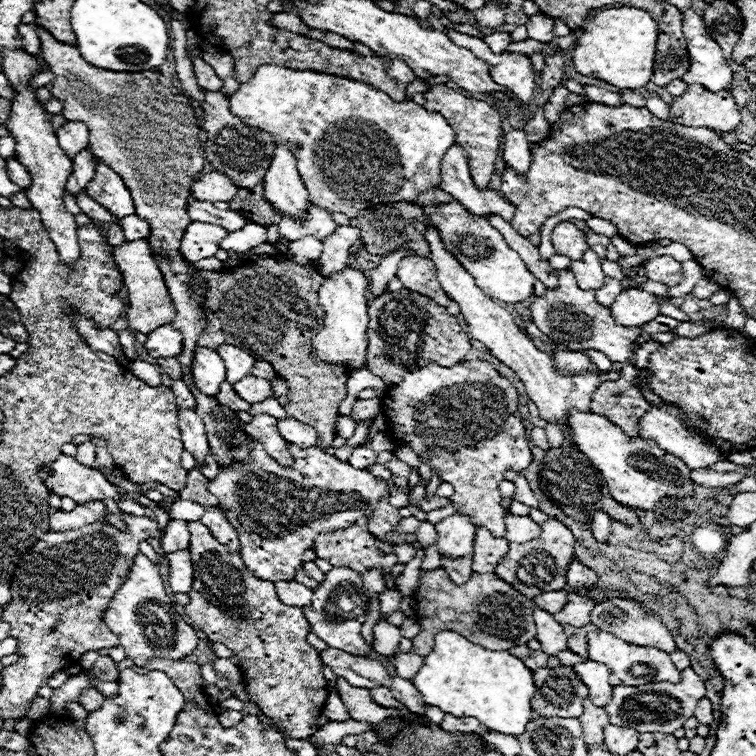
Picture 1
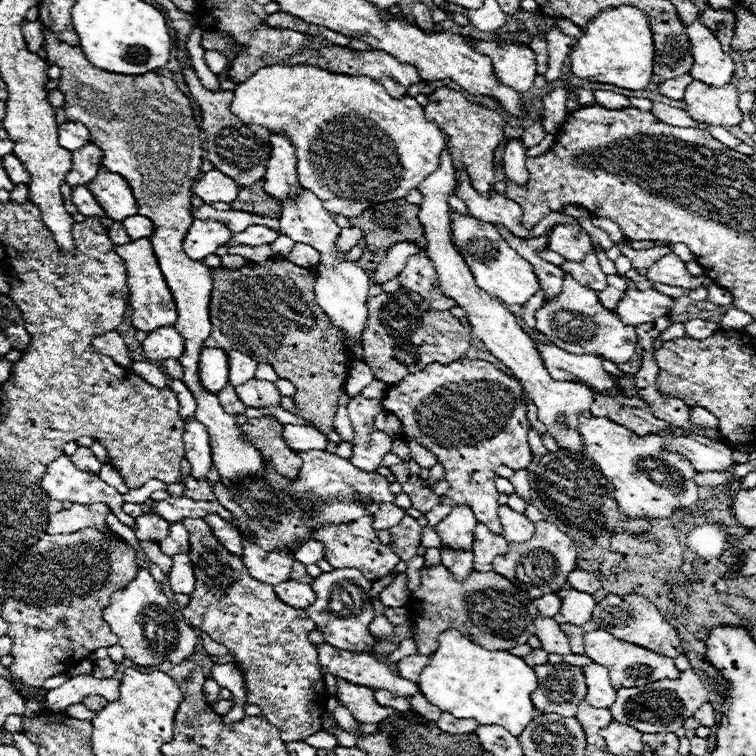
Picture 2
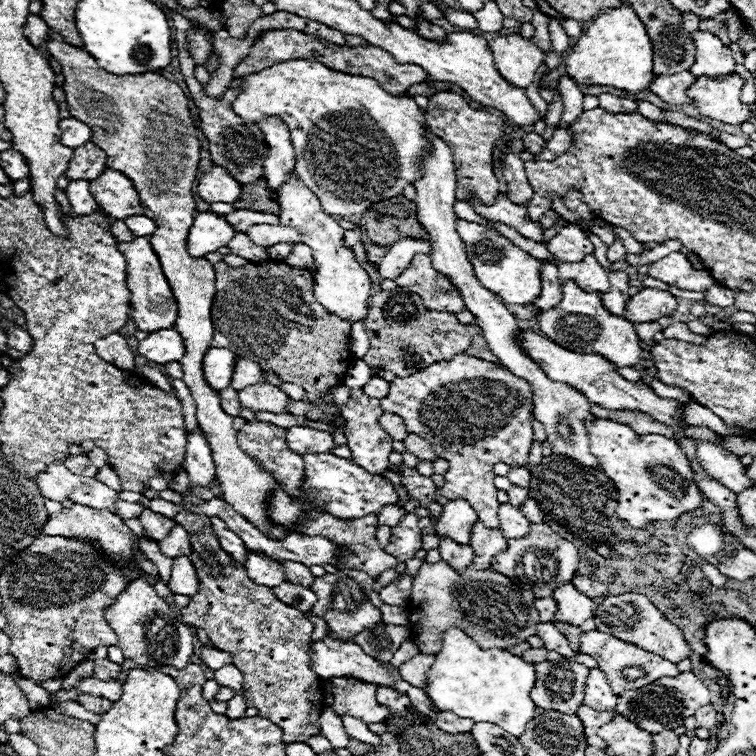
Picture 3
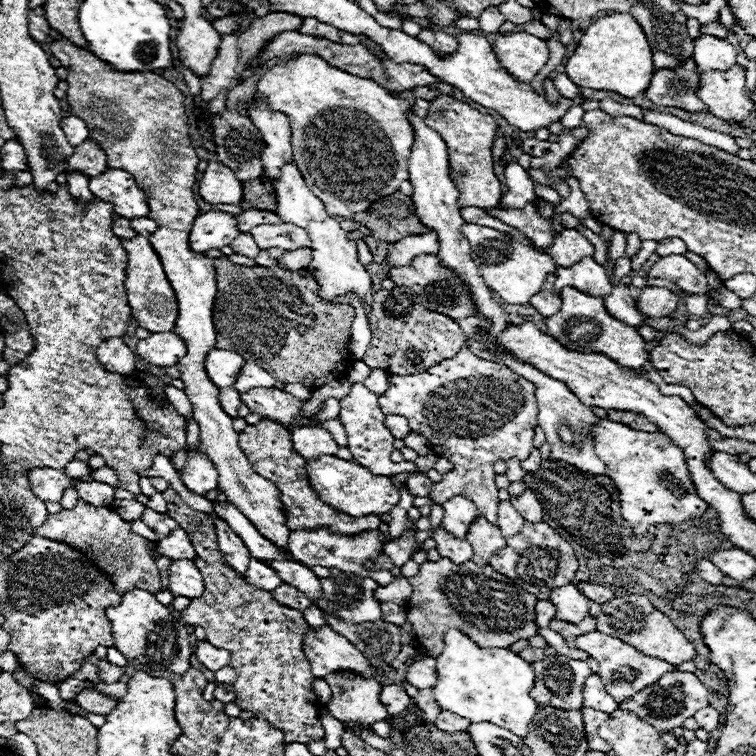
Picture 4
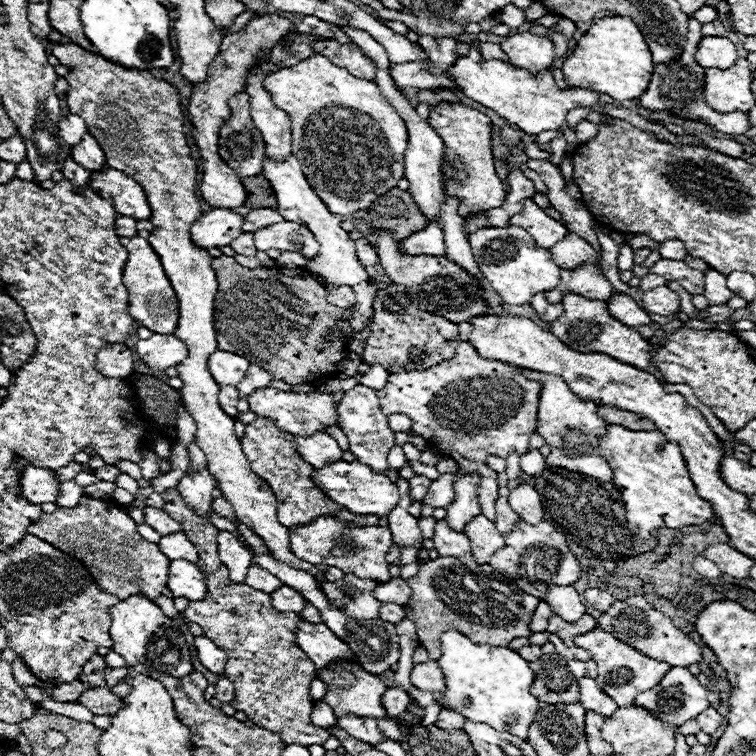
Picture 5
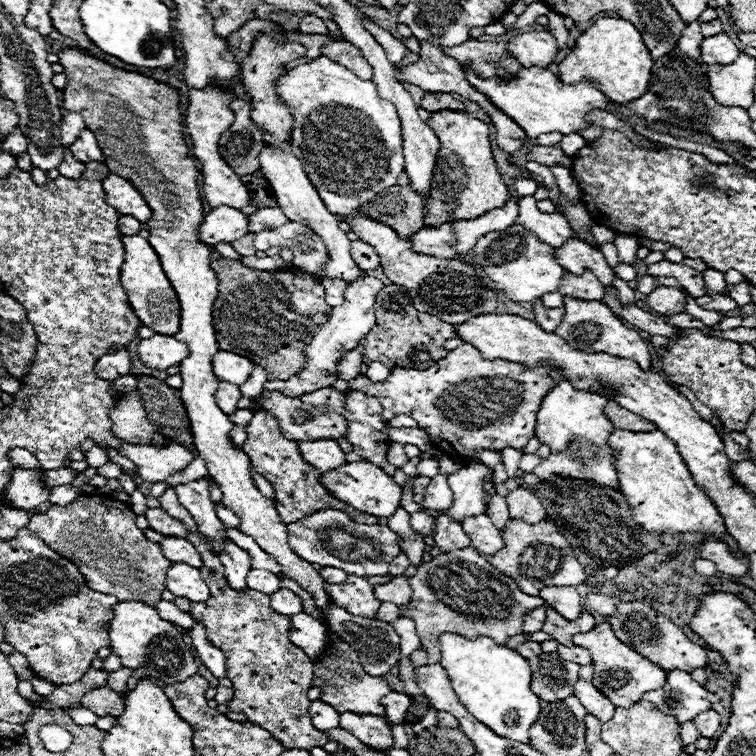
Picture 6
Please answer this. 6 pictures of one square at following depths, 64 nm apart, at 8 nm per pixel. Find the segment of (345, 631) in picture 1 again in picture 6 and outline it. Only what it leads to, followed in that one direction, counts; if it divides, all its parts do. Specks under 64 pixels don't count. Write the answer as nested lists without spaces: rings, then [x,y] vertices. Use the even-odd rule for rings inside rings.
[[[348,576],[344,584],[324,584],[324,590],[330,596],[330,602],[344,608],[346,612],[376,618],[380,600],[374,596],[372,586],[366,578]]]

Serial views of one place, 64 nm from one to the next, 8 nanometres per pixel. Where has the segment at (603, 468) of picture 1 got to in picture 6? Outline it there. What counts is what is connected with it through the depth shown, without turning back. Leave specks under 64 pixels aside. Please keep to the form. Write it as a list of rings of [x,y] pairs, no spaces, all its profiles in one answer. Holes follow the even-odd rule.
[[[616,428],[608,438],[608,446],[614,452],[620,492],[626,496],[628,506],[632,510],[632,520],[636,524],[640,524],[646,532],[700,530],[704,534],[722,536],[724,538],[722,542],[728,544],[732,552],[742,554],[738,544],[726,532],[724,520],[716,510],[714,502],[696,486],[674,442],[670,442],[660,430],[628,432]]]

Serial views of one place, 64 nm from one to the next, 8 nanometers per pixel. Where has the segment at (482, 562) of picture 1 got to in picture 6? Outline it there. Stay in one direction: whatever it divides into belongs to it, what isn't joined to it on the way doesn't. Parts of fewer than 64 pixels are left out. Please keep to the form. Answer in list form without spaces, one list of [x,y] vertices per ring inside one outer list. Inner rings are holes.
[[[486,514],[466,518],[462,522],[462,528],[466,528],[466,532],[470,536],[470,542],[472,542],[470,546],[474,550],[478,550],[478,554],[484,558],[490,558],[494,552],[504,548],[502,532],[498,528],[494,528],[492,520]]]

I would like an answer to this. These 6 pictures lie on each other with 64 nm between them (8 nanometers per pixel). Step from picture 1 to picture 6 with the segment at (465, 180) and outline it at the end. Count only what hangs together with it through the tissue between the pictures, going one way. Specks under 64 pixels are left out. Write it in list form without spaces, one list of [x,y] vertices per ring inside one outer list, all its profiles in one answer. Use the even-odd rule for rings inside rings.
[[[524,196],[520,200],[520,214],[516,224],[530,228],[530,232],[534,232],[538,240],[544,240],[544,244],[550,244],[554,248],[562,246],[568,238],[576,238],[576,232],[572,232],[568,220],[562,214],[540,212],[532,196]]]

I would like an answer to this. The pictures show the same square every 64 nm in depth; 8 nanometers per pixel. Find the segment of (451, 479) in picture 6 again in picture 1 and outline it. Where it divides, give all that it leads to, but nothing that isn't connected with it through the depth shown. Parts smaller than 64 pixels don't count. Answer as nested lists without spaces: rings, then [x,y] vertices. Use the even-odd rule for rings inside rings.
[[[456,512],[454,516],[448,516],[442,522],[438,522],[436,532],[438,540],[434,546],[440,550],[444,558],[470,556],[476,526],[468,520],[468,516]]]

